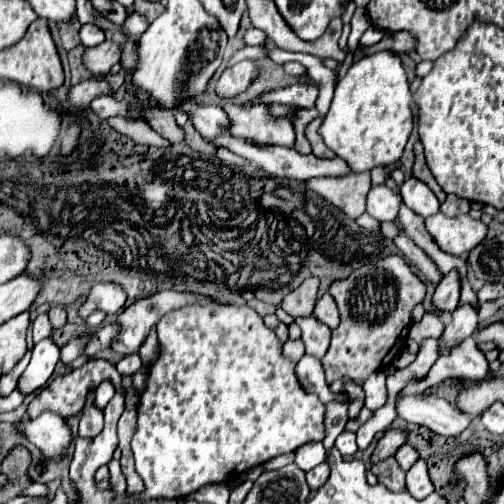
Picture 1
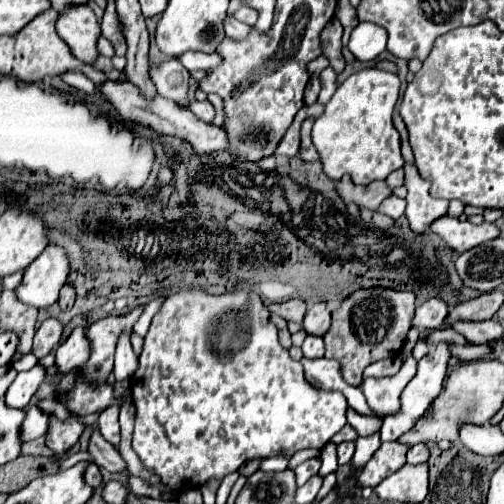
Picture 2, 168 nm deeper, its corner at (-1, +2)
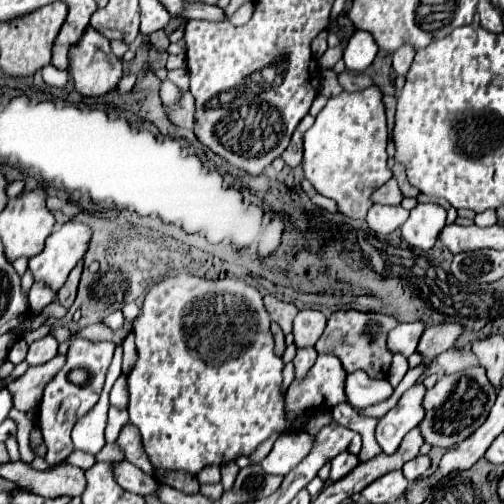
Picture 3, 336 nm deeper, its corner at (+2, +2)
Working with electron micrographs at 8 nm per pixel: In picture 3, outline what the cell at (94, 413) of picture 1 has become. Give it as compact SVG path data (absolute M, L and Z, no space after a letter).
M114 461L112 463L114 469L114 477L116 483L122 485L126 491L132 491L136 495L154 495L158 481L154 477L148 477L142 469L136 469L132 463L128 461Z

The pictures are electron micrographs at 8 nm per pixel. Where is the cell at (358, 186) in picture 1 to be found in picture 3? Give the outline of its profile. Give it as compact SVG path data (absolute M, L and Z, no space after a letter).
M390 179L380 189L376 189L372 193L372 201L374 203L380 203L380 205L400 205L402 193L400 193L400 189L396 185L396 179Z

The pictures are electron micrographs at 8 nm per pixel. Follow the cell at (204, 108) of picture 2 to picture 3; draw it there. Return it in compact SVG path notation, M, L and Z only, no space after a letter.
M164 81L162 89L160 89L160 97L162 97L164 107L172 107L172 105L176 105L180 101L180 89L174 83Z

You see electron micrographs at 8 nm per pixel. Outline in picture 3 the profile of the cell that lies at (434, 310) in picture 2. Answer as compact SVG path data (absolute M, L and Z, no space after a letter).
M416 319L410 323L400 323L388 335L390 351L394 351L394 353L400 351L406 357L410 357L416 351L416 345L420 341L420 333L424 333L424 329L426 329L426 323L422 319Z

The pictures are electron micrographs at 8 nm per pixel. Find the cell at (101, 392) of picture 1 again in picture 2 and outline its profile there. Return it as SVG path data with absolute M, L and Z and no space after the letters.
M29 407L25 413L27 415L25 415L23 423L21 423L21 439L31 441L31 439L37 439L37 437L45 435L47 415L43 411L39 411L37 407Z

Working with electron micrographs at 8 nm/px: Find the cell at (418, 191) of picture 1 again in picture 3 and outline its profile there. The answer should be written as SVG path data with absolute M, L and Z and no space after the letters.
M418 203L412 211L406 223L400 227L402 237L408 241L408 245L418 247L422 251L428 251L442 227L446 225L446 209L438 203Z

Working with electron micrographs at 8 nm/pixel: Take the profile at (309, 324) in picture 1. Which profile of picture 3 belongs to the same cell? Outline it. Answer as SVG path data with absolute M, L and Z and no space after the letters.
M304 347L304 349L298 349L296 357L294 357L294 365L296 365L296 377L304 377L308 373L308 369L314 365L318 353L314 347Z

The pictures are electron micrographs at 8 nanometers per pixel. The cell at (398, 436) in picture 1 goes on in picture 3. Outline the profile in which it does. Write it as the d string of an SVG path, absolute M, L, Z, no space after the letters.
M468 367L460 373L450 373L438 379L438 383L426 391L424 409L426 417L418 425L424 441L436 447L454 447L462 443L468 435L472 435L488 417L492 405L496 401L496 387L488 381L484 367Z

